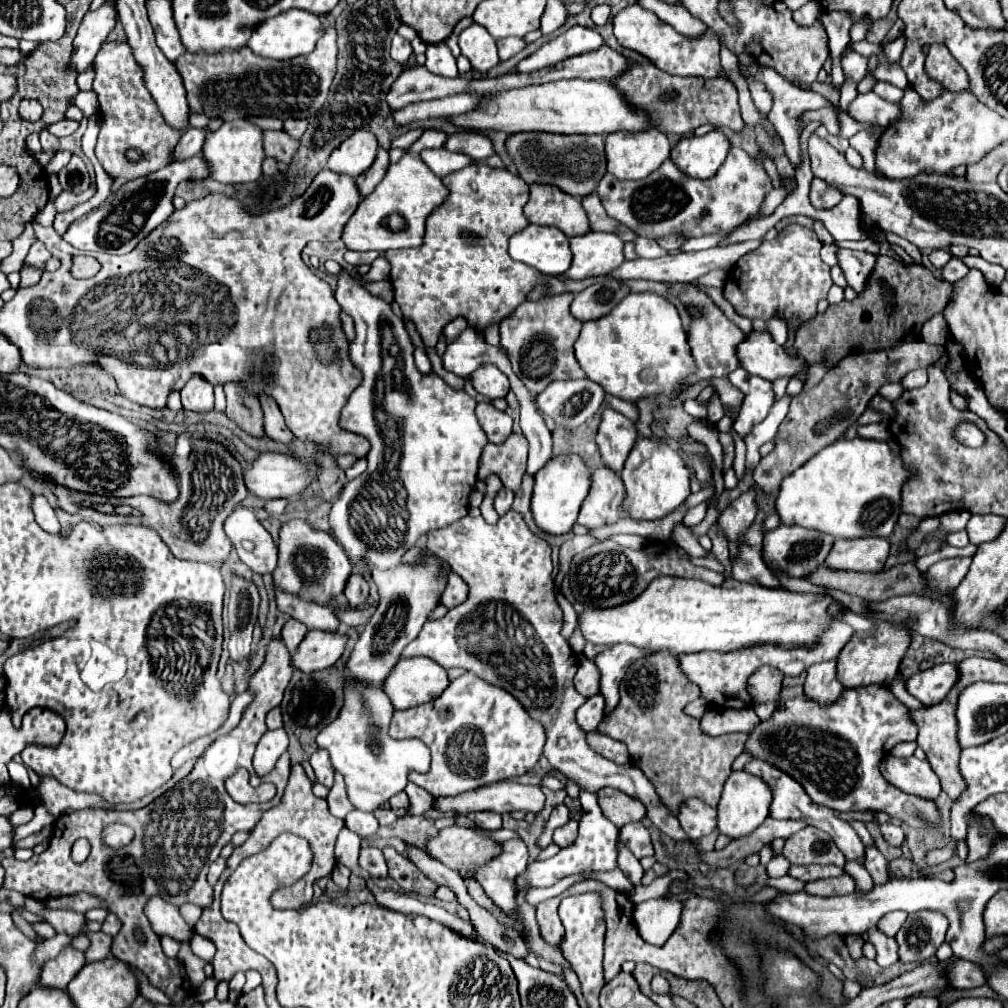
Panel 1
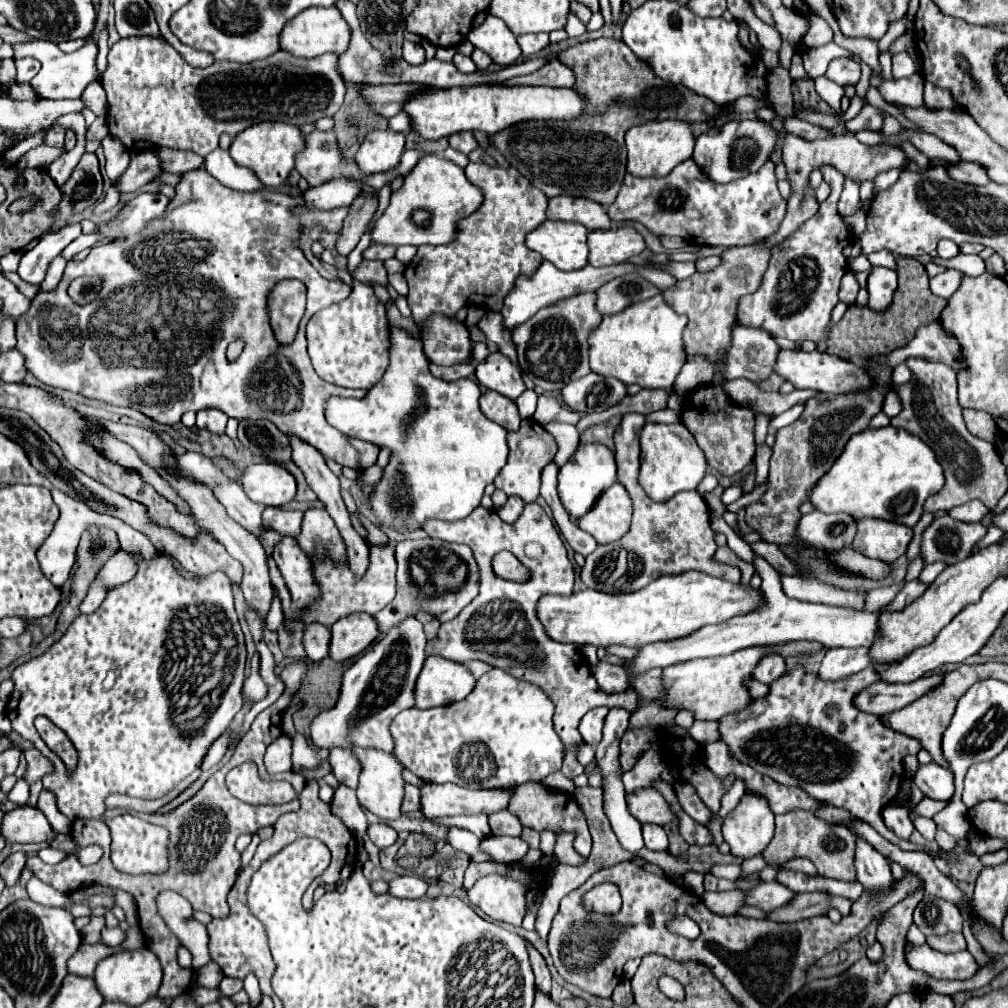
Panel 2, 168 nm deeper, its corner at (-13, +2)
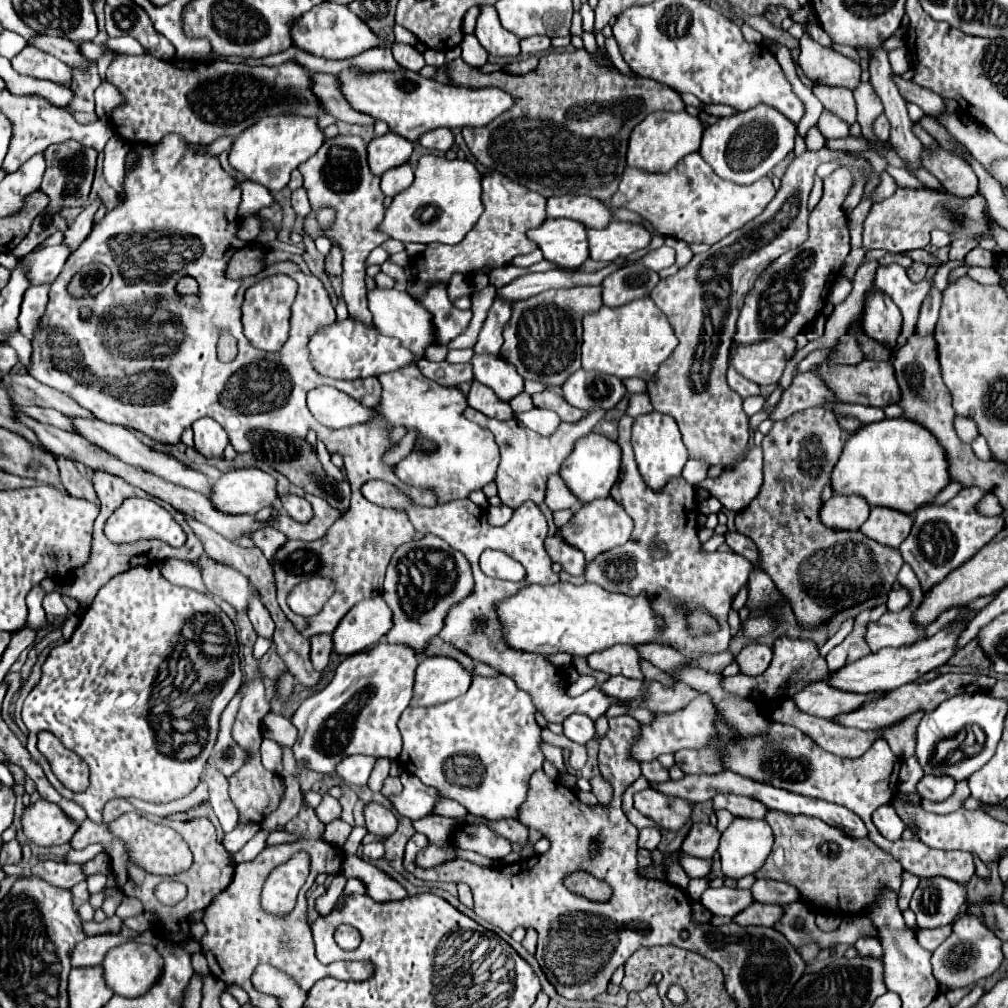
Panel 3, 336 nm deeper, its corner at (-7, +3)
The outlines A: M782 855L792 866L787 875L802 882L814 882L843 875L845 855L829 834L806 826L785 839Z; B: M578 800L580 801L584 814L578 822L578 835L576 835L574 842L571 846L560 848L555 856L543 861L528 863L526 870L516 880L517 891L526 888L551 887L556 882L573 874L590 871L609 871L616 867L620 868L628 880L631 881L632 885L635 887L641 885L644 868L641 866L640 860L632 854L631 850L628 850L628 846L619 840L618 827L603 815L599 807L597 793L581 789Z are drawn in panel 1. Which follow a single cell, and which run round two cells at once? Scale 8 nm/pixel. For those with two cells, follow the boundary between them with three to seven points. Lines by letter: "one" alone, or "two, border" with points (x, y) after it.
A: two, border (792, 865), (817, 863), (833, 864), (842, 867)
B: two, border (618, 839), (615, 842), (618, 866)

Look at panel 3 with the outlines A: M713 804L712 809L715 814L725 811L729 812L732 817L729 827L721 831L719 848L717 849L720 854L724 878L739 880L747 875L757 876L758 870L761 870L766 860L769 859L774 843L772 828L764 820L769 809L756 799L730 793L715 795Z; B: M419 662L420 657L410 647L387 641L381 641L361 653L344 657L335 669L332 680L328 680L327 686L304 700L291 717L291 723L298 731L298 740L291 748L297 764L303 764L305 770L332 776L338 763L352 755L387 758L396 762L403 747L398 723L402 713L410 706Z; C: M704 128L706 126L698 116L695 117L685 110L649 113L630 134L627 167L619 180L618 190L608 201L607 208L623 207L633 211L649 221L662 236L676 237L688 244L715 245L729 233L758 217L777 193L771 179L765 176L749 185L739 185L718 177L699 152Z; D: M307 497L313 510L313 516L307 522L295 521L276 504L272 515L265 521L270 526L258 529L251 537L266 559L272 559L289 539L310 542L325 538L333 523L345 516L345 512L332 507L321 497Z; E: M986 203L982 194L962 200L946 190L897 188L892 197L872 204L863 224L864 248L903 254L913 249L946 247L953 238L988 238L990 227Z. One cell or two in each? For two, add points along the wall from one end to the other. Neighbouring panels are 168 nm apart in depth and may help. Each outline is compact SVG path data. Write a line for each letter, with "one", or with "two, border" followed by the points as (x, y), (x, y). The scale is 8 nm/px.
A: two, border (732, 818), (744, 817), (763, 820)
B: one
C: two, border (698, 152), (686, 154), (666, 172), (648, 172), (633, 166), (627, 167)
D: two, border (282, 511), (278, 516), (276, 527), (287, 539)
E: two, border (952, 238), (945, 230), (934, 229), (929, 234), (930, 246)

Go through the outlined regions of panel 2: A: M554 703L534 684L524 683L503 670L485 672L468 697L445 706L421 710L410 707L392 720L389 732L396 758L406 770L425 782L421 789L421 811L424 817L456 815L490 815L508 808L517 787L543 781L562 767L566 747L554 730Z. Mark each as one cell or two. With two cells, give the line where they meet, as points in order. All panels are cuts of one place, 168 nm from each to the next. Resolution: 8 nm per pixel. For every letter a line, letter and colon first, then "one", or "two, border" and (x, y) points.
A: two, border (425, 783), (444, 783), (449, 781), (477, 790), (493, 787), (516, 787)

